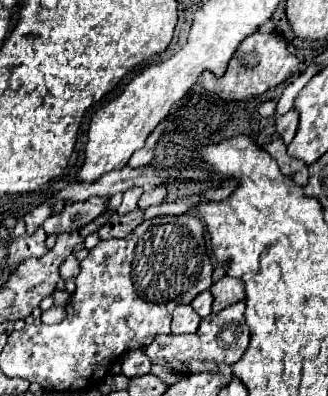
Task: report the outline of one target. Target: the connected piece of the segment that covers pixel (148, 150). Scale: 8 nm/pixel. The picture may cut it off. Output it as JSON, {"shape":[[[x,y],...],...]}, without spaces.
{"shape":[[[160,123],[160,125],[150,133],[150,137],[146,139],[146,145],[144,145],[142,149],[138,149],[138,151],[130,157],[128,167],[132,167],[132,169],[140,169],[140,167],[146,167],[146,165],[152,161],[152,157],[154,157],[154,149],[156,149],[156,143],[158,143],[162,131],[164,131],[164,123]]]}

